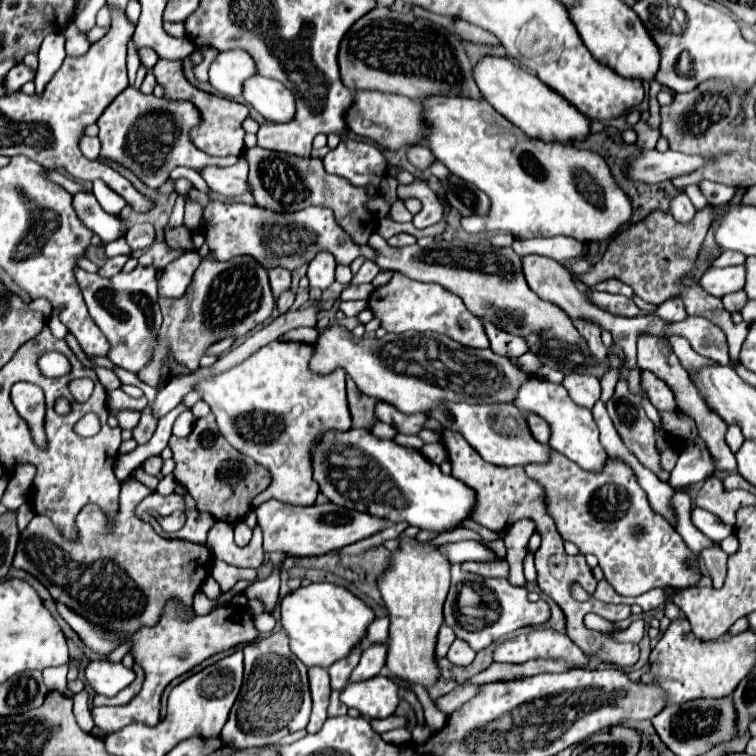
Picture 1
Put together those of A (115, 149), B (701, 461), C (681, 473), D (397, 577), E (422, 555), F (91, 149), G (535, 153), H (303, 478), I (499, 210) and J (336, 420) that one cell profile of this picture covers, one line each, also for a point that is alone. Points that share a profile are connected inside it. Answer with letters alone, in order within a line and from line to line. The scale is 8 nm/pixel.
A
B C
D E
F
G I
H J

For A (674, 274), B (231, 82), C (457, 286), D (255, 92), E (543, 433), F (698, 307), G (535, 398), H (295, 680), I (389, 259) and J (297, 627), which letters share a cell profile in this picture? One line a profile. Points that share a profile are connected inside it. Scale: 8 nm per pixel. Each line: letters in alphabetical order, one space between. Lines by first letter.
A F
B
C I
D
E
G
H
J

